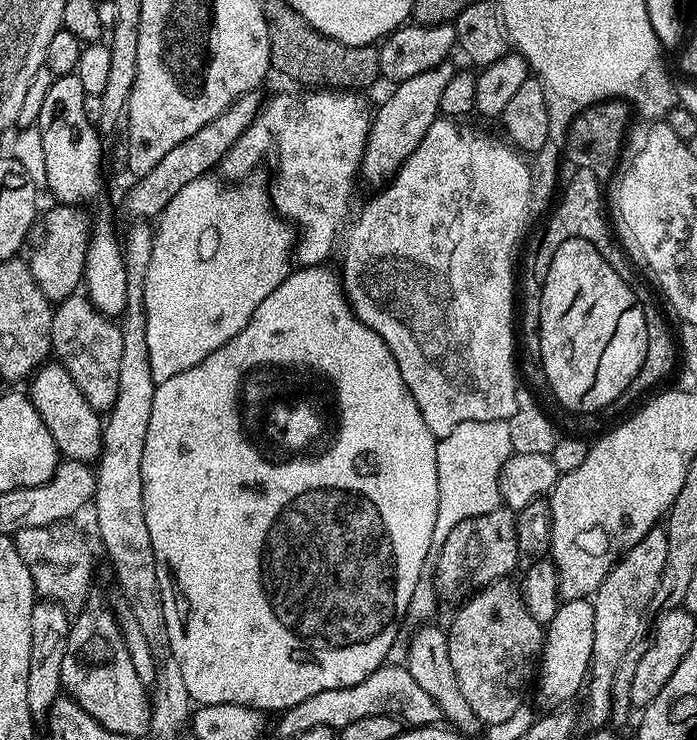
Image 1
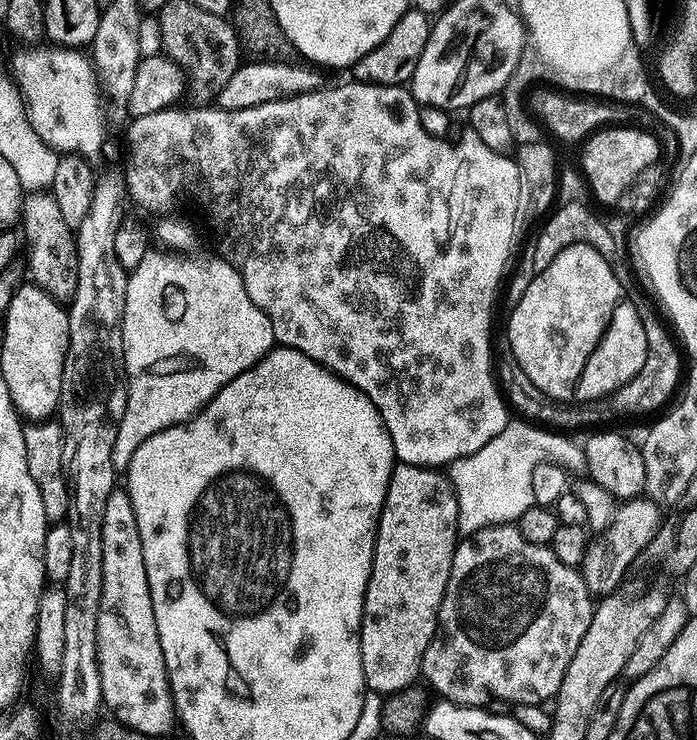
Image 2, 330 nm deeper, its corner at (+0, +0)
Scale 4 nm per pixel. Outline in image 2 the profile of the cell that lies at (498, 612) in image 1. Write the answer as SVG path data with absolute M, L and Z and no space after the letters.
M515 523L495 524L465 535L452 559L450 582L436 619L436 636L422 658L423 679L428 679L427 687L436 691L437 697L461 706L488 706L492 699L541 705L560 689L566 666L590 626L593 607L587 579L577 569L558 562L551 547L526 542Z

